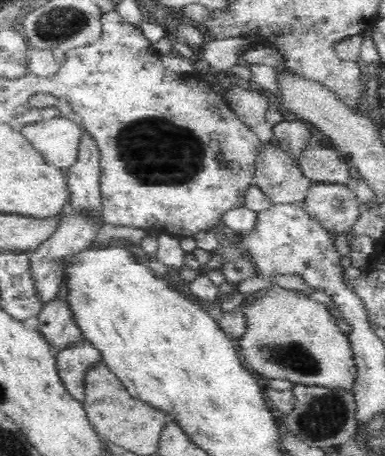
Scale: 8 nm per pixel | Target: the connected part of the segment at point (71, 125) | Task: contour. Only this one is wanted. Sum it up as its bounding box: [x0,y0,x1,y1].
[21,118,84,171]

